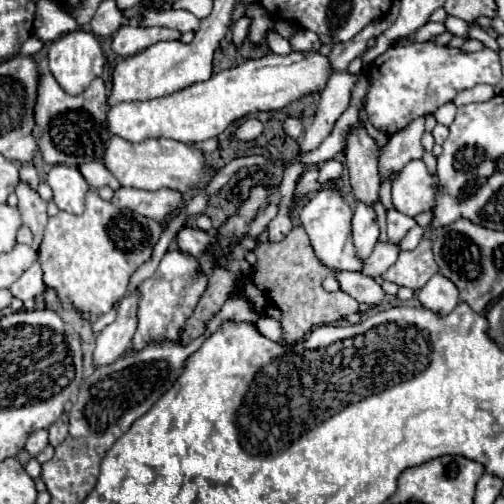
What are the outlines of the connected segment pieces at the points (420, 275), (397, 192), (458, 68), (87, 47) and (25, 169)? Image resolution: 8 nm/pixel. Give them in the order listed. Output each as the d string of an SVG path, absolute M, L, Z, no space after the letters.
M424 236L414 250L400 252L394 266L390 266L382 278L394 282L398 286L406 286L412 290L422 288L434 274L438 272L434 254L432 254L432 240Z
M412 160L392 182L394 208L406 216L416 216L424 210L434 210L440 186L436 176L428 172L424 160Z
M432 40L412 42L406 46L390 46L378 56L368 70L370 86L366 94L366 114L372 126L386 136L404 130L410 122L434 114L440 106L454 100L462 90L476 84L496 86L502 78L498 52L484 48L480 52L462 52L460 48L440 46Z
M74 30L68 32L64 36L60 36L58 40L54 40L48 48L48 66L50 72L54 74L56 82L68 92L68 94L80 94L96 76L102 74L104 68L104 56L102 56L102 48L98 38L92 32L86 30Z
M22 164L22 168L20 168L20 180L28 182L36 190L38 184L40 184L40 176L38 176L36 166L34 164Z

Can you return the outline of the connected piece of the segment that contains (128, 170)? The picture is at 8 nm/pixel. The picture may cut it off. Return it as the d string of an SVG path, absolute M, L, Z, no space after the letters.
M112 136L102 156L102 162L118 178L122 186L132 186L132 188L142 188L142 190L170 188L170 190L186 192L190 188L204 186L210 182L210 174L204 164L202 150L190 148L180 142L162 140L162 138L150 138L138 144L130 144L122 140L120 136Z

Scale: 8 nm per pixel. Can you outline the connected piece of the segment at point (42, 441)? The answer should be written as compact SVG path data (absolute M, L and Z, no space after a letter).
M38 430L38 432L32 432L28 442L26 442L26 450L30 456L36 456L38 452L42 452L44 448L48 446L48 432L46 430Z

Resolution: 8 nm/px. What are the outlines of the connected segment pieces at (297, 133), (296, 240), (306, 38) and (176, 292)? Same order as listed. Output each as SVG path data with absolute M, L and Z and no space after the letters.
M288 118L288 120L284 122L284 130L286 130L288 136L292 136L292 138L300 138L302 132L304 132L304 128L302 128L302 120L298 120L298 118Z
M302 226L292 228L292 232L280 242L260 242L254 254L258 256L258 268L246 280L242 280L242 292L246 292L260 316L272 316L280 320L284 328L282 338L286 344L302 340L306 332L320 324L334 324L358 312L358 302L346 292L338 290L330 294L322 290L320 278L326 278L330 270L316 260L310 238Z
M298 30L292 38L290 38L290 44L294 50L320 50L320 40L314 32L310 30Z
M172 250L166 252L160 266L156 268L154 276L144 280L138 286L140 304L138 304L138 330L132 340L134 350L142 350L152 340L178 340L186 320L190 318L192 310L196 308L198 298L206 290L208 274L198 274L198 260L186 252Z

